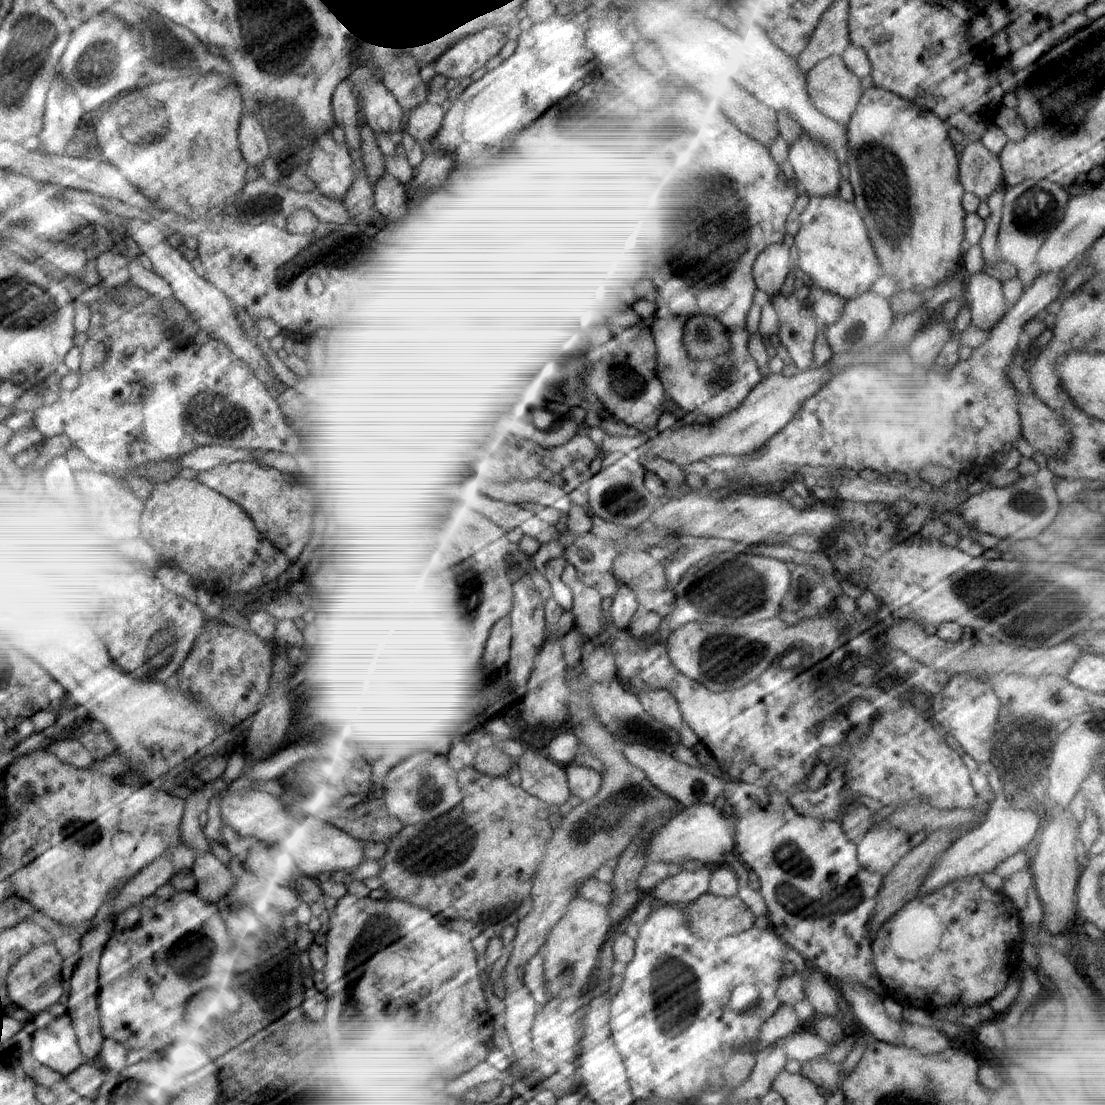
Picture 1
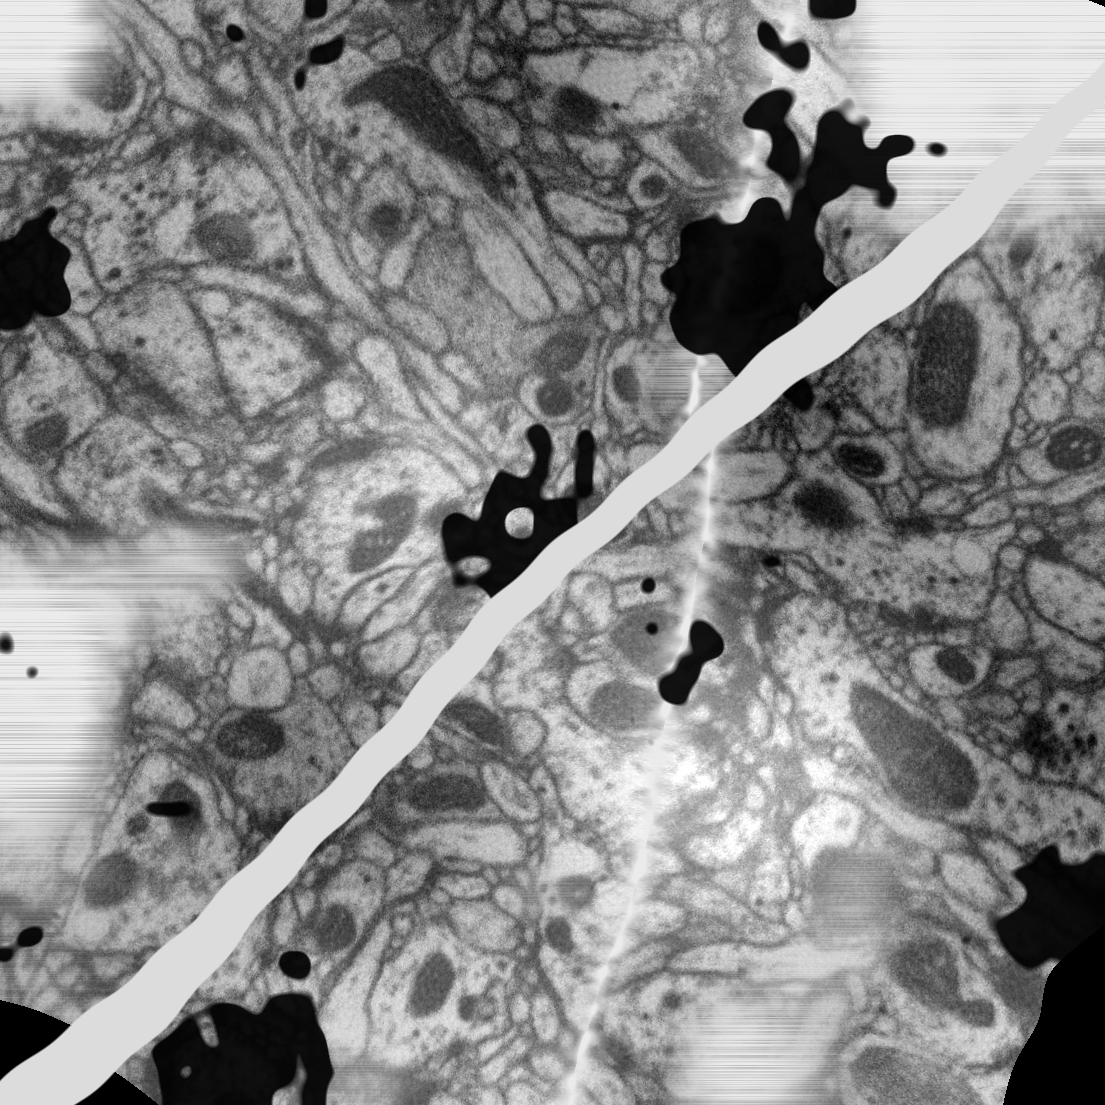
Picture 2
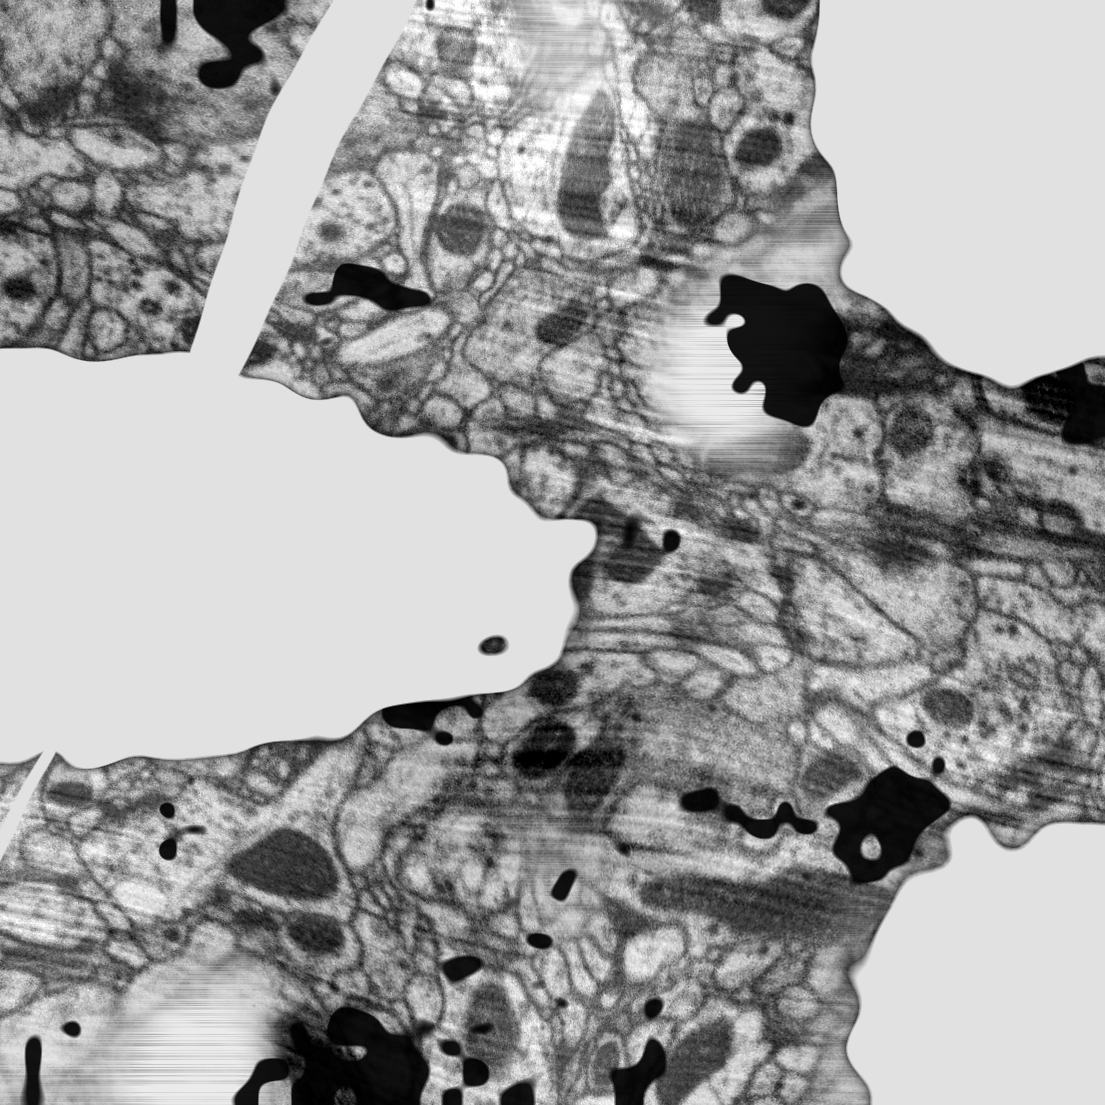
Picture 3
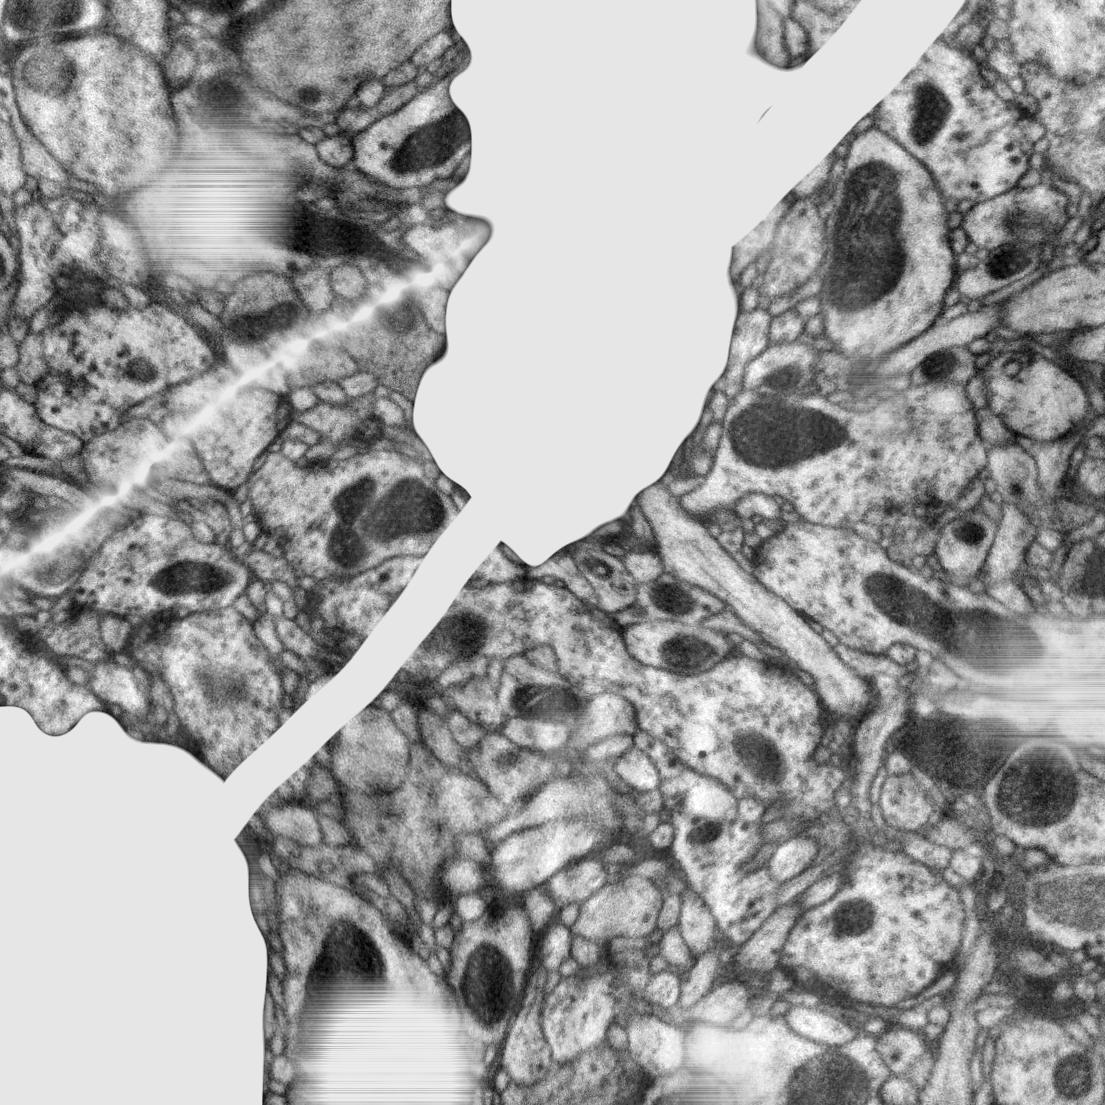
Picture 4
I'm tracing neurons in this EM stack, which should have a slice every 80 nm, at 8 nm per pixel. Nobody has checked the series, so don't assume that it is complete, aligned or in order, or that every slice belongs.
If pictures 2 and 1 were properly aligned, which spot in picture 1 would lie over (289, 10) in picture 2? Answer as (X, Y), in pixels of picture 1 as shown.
(187, 208)

